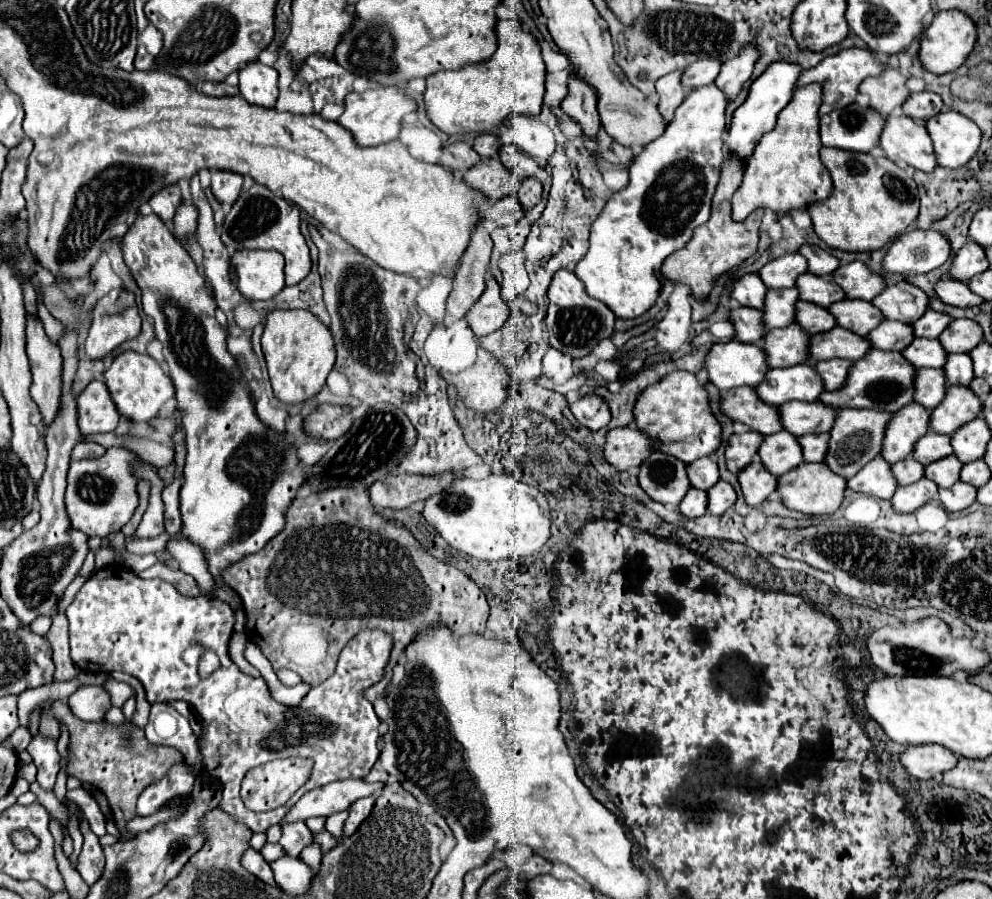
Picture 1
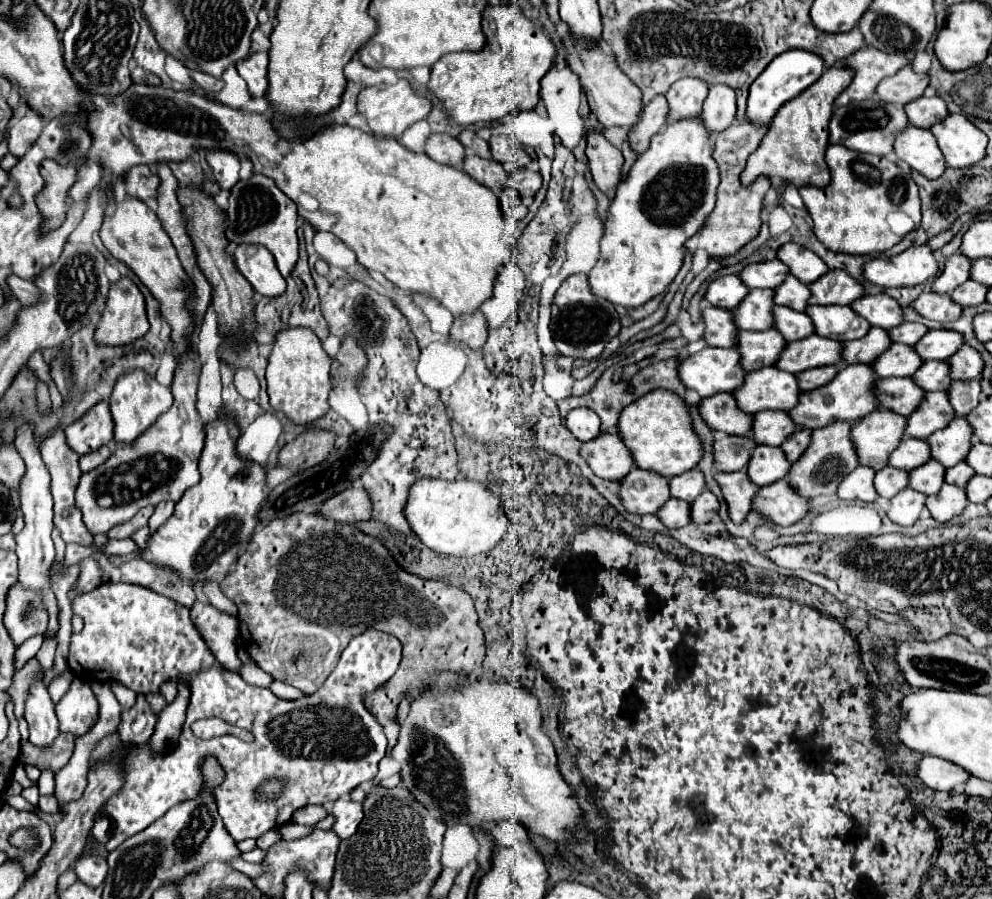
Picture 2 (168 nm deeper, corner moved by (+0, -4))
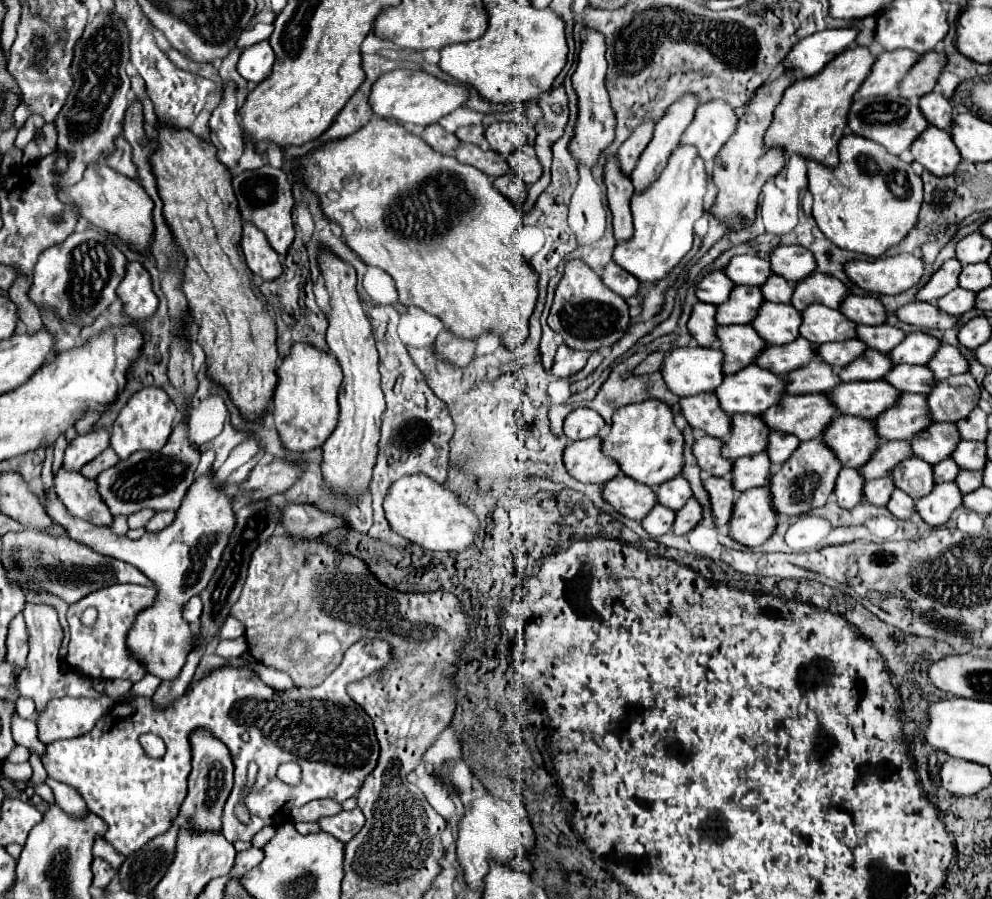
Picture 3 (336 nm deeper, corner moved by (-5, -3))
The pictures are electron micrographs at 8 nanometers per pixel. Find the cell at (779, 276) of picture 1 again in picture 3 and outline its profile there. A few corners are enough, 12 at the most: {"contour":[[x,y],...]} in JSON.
{"contour":[[734,256],[726,276],[744,286],[762,286],[770,262]]}

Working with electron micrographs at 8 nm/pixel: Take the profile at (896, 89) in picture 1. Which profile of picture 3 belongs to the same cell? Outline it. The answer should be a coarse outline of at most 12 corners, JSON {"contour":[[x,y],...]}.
{"contour":[[942,52],[924,54],[898,84],[904,98],[932,92],[946,66]]}

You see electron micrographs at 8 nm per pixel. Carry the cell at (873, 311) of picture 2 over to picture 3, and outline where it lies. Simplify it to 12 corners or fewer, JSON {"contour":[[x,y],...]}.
{"contour":[[874,296],[844,298],[840,310],[856,324],[880,326],[888,312]]}

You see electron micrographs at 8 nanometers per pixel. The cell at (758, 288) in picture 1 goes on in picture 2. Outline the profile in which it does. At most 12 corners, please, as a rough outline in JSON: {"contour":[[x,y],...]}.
{"contour":[[737,275],[709,283],[705,299],[733,311],[747,287]]}

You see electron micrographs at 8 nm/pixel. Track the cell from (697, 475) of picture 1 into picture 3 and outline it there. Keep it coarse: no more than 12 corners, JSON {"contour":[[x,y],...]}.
{"contour":[[680,474],[656,488],[658,502],[680,510],[692,496],[690,482]]}

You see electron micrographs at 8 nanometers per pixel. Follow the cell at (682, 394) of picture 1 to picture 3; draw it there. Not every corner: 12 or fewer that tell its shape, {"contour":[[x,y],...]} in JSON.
{"contour":[[656,398],[622,406],[602,452],[660,486],[684,468],[684,436]]}

